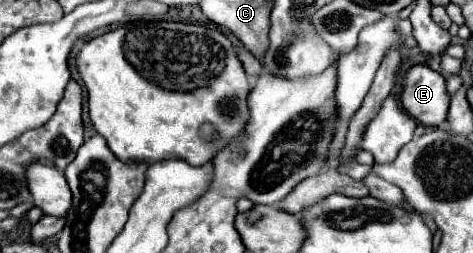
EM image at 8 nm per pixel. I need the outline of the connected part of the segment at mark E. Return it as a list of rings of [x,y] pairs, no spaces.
[[[413,65],[407,69],[403,75],[399,99],[403,109],[413,119],[421,121],[421,125],[437,127],[445,121],[445,113],[449,109],[445,79],[427,65]]]

